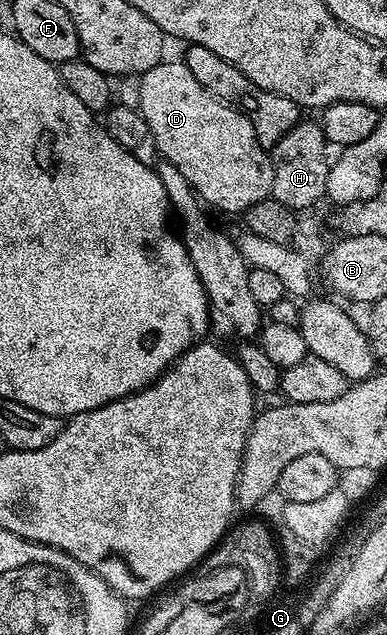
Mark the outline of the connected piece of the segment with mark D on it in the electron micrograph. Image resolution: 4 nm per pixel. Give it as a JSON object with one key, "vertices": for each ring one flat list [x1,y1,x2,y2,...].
{"vertices":[[184,61,159,62,140,78,140,112,151,128,151,137,155,137,160,158,175,165,175,169,187,177,202,204,208,205,214,212,230,211,231,214,240,216,251,209,251,205,272,196,273,161,270,152,259,145,259,137,255,137,255,129,251,129,251,121,247,121,242,111,236,111,227,103,220,103,214,95,207,93,207,89,195,81,191,69,187,69]]}

